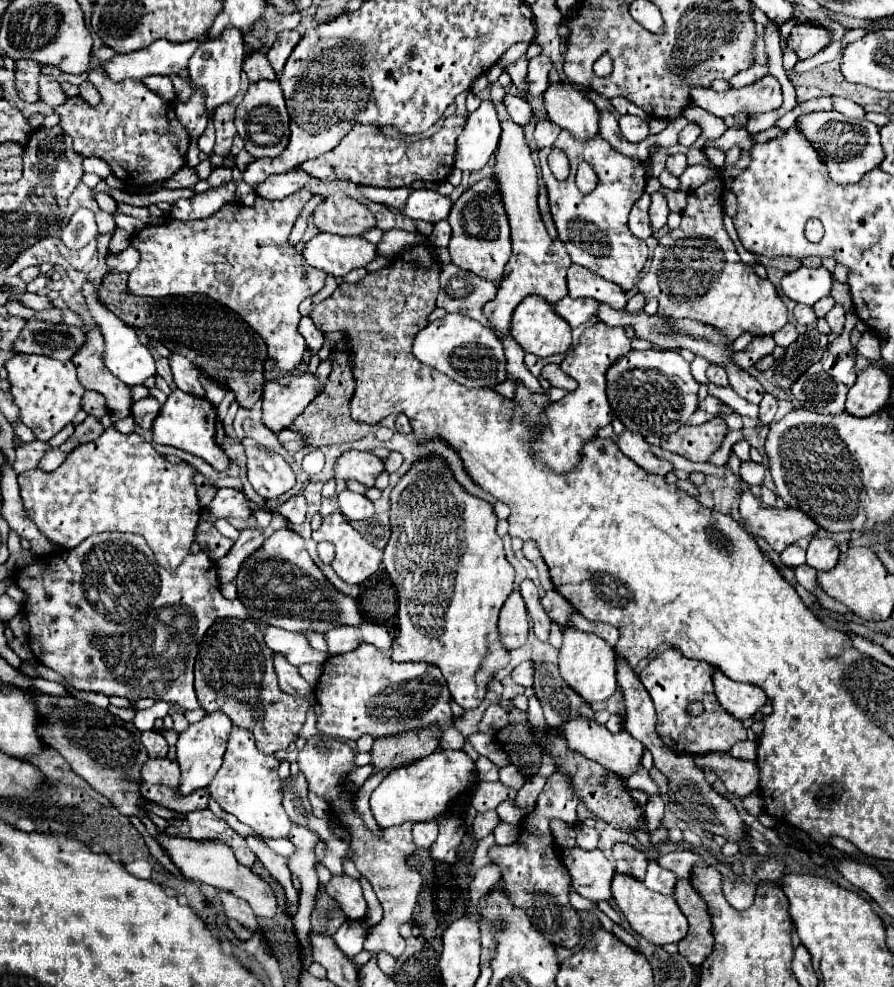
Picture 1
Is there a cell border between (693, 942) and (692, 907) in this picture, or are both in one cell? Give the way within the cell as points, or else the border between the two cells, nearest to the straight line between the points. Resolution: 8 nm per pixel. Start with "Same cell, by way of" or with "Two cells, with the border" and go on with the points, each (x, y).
Same cell, by way of (694, 925)

